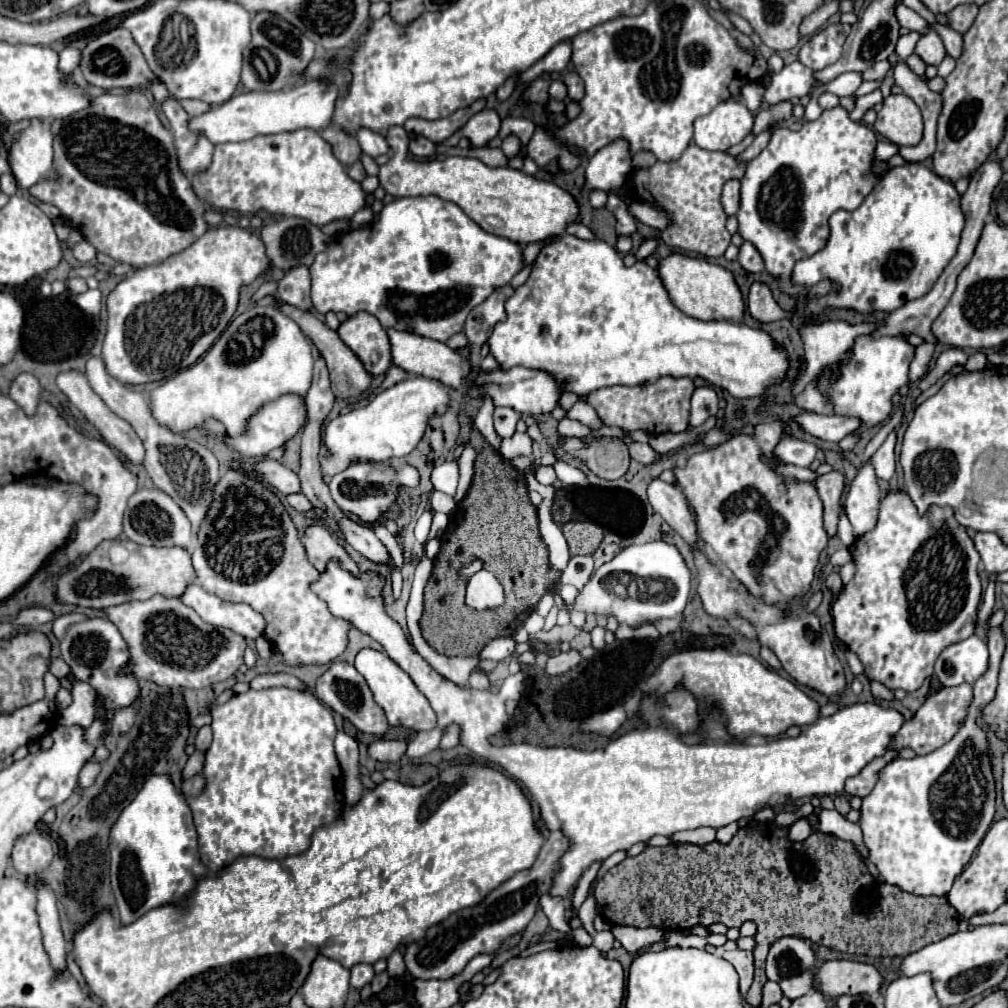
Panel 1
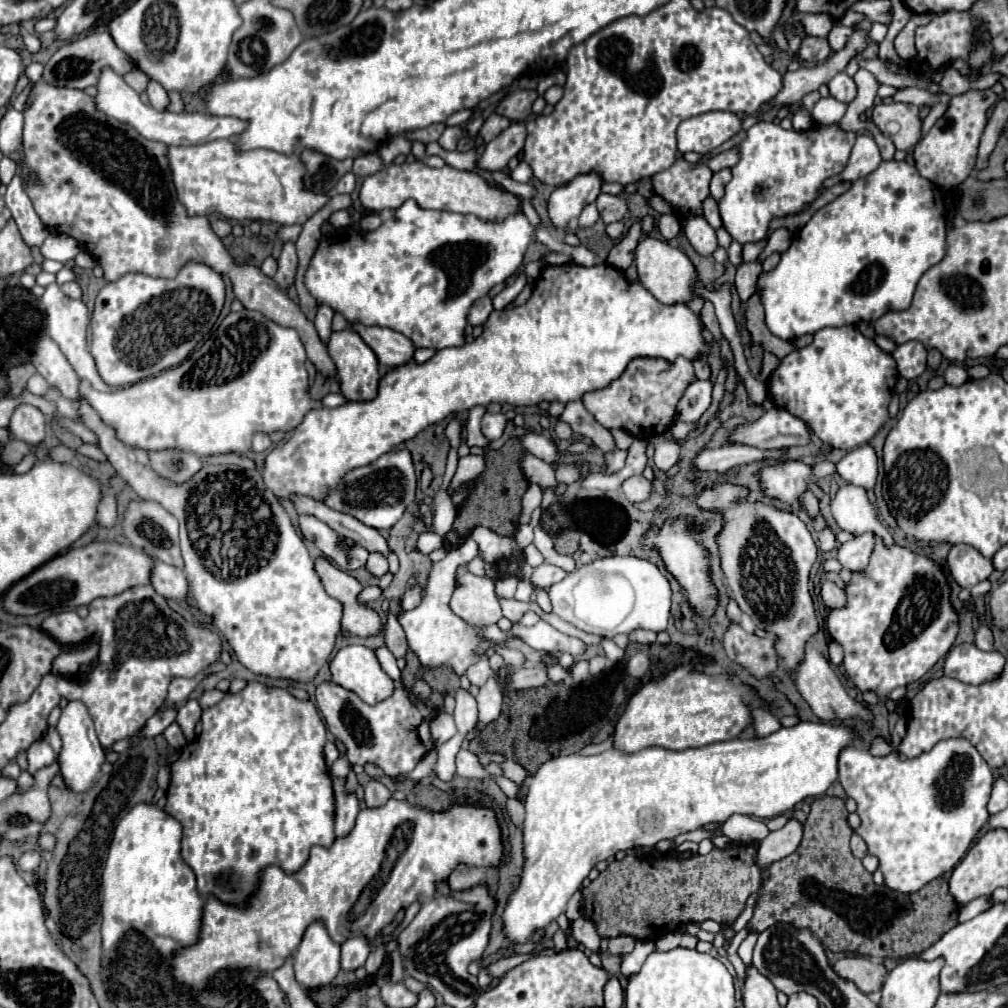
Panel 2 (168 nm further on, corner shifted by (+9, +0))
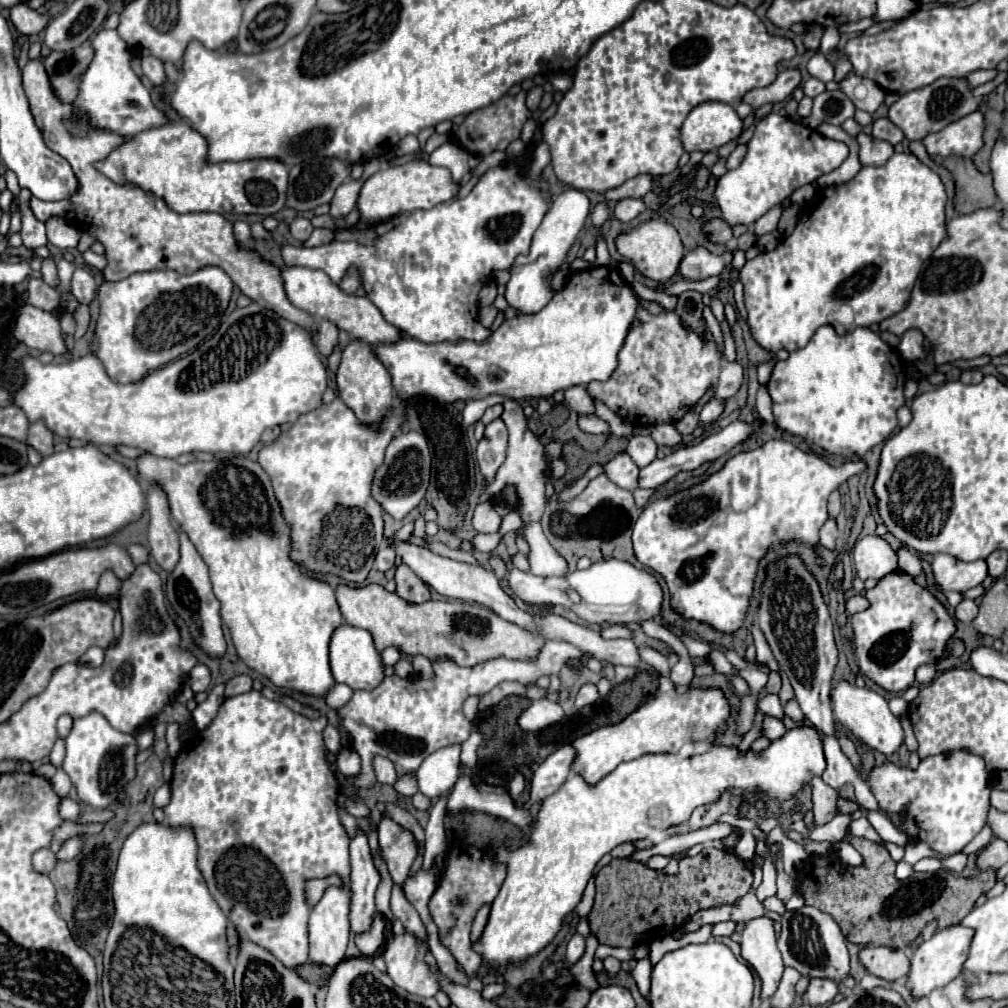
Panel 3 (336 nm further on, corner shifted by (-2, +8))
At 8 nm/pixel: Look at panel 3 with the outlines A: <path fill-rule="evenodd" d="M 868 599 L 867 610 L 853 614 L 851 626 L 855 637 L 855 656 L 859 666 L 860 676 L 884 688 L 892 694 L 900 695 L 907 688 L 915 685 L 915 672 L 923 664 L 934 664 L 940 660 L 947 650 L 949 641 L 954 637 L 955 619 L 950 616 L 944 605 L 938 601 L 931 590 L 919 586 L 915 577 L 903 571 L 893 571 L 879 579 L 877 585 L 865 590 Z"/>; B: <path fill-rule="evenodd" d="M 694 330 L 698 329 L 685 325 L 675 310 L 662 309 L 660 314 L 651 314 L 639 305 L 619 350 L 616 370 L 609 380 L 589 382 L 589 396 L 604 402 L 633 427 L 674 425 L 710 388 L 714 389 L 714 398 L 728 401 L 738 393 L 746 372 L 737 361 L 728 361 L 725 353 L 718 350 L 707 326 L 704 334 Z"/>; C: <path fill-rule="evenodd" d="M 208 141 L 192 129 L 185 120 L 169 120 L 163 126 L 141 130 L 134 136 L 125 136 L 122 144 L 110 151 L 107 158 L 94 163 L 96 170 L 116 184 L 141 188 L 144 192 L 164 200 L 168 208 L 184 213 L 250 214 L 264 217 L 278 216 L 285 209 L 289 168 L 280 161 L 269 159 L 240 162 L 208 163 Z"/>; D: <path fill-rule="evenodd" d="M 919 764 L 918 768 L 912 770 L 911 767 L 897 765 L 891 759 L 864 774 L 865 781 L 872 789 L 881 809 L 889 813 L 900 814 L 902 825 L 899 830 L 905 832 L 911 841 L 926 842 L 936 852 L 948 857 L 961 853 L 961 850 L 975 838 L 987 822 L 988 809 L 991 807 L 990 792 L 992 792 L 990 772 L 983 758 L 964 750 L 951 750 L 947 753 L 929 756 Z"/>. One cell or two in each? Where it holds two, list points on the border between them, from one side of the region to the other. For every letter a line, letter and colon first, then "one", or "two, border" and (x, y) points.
A: one
B: one
C: one
D: one

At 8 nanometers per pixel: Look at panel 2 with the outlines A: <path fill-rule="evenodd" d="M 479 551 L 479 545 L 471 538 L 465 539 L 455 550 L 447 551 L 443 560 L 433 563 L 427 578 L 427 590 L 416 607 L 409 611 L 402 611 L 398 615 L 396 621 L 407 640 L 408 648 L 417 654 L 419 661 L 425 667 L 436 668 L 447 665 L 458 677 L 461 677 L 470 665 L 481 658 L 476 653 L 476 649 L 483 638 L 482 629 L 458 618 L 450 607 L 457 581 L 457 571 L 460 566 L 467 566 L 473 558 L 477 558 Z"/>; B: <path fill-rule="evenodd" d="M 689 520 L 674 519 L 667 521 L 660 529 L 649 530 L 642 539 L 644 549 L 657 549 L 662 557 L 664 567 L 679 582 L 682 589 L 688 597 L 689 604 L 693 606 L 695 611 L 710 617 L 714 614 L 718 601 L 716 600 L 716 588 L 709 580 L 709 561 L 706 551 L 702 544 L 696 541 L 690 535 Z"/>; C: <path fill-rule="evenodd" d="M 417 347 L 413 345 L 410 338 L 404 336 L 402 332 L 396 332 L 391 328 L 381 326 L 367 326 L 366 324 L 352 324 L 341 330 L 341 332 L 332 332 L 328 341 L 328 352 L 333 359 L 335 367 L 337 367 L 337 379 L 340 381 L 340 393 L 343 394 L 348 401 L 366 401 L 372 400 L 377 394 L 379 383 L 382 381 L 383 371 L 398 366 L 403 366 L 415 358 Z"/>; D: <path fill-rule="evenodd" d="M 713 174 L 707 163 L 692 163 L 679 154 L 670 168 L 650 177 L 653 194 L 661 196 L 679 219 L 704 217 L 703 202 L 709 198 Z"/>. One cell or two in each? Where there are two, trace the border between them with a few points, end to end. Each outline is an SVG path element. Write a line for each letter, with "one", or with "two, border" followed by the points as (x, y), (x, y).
A: one
B: one
C: two, border (349, 327), (372, 350), (379, 366), (383, 370)
D: one

